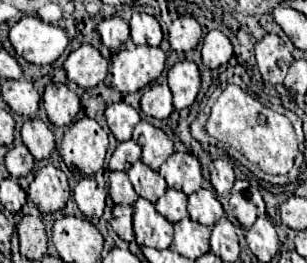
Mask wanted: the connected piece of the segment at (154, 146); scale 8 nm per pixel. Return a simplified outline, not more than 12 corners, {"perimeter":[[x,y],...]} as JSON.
{"perimeter":[[147,121],[133,131],[151,169],[173,153],[171,139]]}

